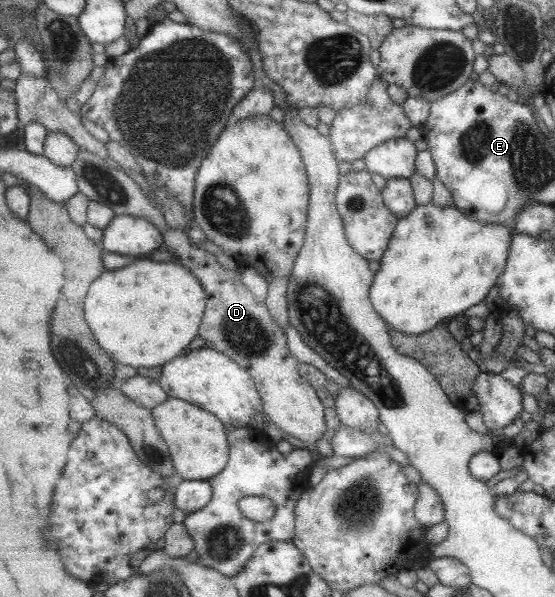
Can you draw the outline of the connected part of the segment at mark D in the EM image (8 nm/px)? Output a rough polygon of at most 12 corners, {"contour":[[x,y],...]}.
{"contour":[[168,229],[206,291],[199,336],[253,379],[266,418],[315,451],[327,430],[285,331],[238,270]]}

